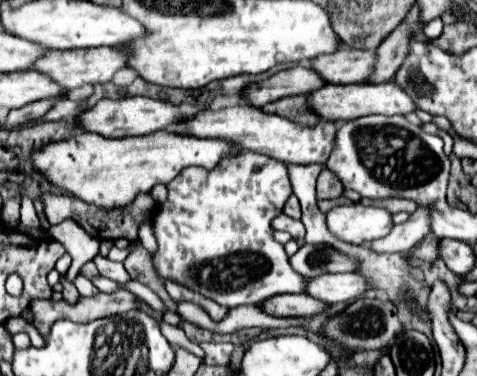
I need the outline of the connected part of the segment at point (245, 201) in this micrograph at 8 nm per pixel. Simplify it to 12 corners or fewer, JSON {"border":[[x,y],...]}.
{"border":[[252,151],[184,169],[156,273],[230,309],[306,293],[272,241],[292,185]]}

